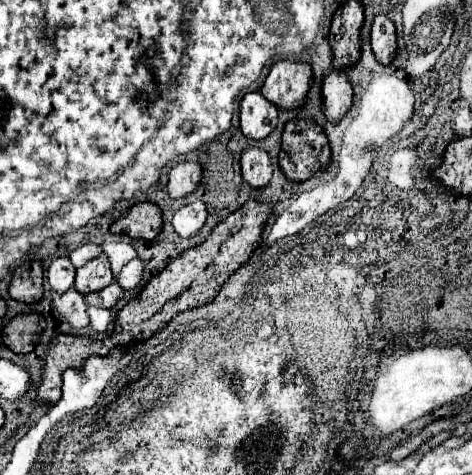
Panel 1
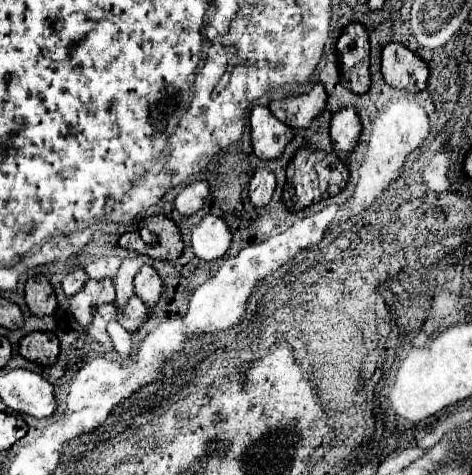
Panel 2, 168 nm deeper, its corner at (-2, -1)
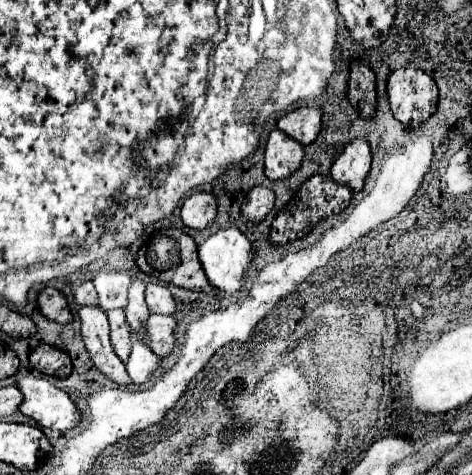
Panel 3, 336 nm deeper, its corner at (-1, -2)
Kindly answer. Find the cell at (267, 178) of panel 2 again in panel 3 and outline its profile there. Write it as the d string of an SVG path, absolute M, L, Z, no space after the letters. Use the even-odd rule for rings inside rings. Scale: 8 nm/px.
M256 185L248 195L246 201L242 203L242 215L248 217L250 221L262 221L266 217L266 213L274 207L274 191L264 187L264 185Z

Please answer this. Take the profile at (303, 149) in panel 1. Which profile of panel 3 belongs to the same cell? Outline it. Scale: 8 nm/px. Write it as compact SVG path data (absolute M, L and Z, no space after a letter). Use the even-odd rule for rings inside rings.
M312 175L310 179L306 179L306 183L302 183L302 187L296 193L298 211L296 213L290 213L290 211L278 213L278 237L270 237L270 241L272 243L286 243L292 239L300 239L322 217L328 217L332 213L340 213L344 207L348 207L350 199L352 199L352 191L346 183L338 183L338 181L334 183L334 179L328 175Z

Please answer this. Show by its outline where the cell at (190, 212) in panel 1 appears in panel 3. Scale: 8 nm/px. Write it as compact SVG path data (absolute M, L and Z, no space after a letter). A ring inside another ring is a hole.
M218 229L198 245L198 259L212 287L234 293L244 285L244 271L252 261L252 247L238 229Z

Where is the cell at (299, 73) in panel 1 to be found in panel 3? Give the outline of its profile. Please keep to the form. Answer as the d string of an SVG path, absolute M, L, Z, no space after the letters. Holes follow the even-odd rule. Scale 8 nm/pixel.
M298 107L278 119L278 129L296 139L302 145L308 145L316 139L320 131L322 109L318 107Z

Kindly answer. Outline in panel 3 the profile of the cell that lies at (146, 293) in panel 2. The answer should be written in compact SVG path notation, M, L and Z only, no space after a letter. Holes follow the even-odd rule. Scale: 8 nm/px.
M160 283L146 285L146 303L152 313L160 313L160 315L172 315L176 309L170 291Z

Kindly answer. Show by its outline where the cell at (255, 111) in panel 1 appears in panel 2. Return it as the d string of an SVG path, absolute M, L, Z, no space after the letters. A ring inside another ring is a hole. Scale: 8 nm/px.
M257 106L251 112L251 142L253 150L261 160L281 158L285 146L293 140L293 130L279 122L269 108Z

